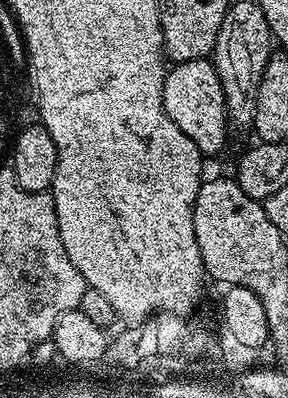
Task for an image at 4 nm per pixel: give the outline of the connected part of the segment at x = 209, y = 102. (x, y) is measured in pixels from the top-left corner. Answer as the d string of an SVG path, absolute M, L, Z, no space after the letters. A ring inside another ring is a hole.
M212 59L188 60L173 64L166 71L163 82L163 110L187 138L196 142L202 157L217 156L225 148L225 139L231 133L231 121L225 109L223 86Z

